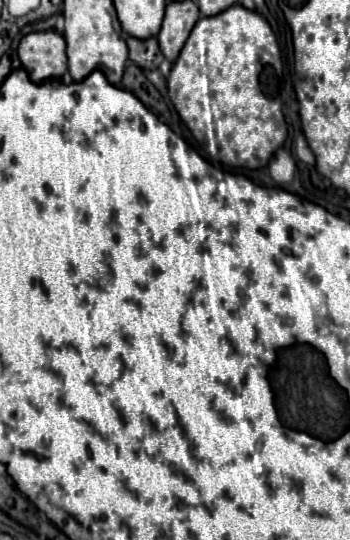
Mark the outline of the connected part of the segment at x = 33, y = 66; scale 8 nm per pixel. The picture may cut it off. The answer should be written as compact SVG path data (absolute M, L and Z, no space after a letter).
M56 30L24 36L18 46L18 56L22 68L36 84L60 80L66 74L66 42Z

